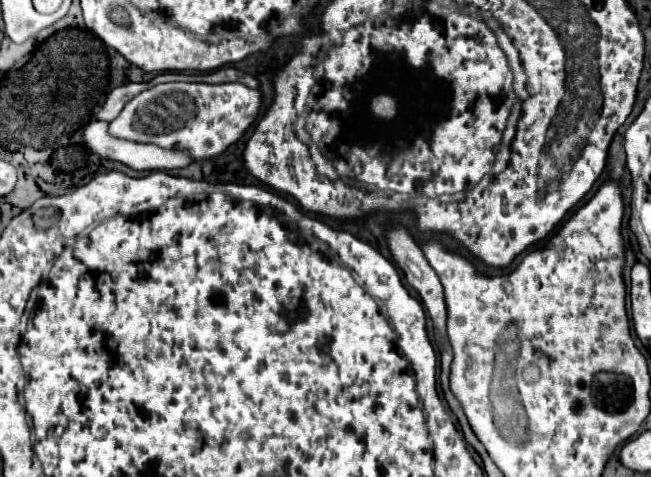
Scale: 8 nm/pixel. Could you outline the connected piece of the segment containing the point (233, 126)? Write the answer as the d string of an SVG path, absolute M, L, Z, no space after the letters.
M157 84L143 90L125 104L121 114L109 124L115 138L155 144L159 148L187 150L193 160L205 160L225 152L255 122L261 108L261 92L245 84Z

